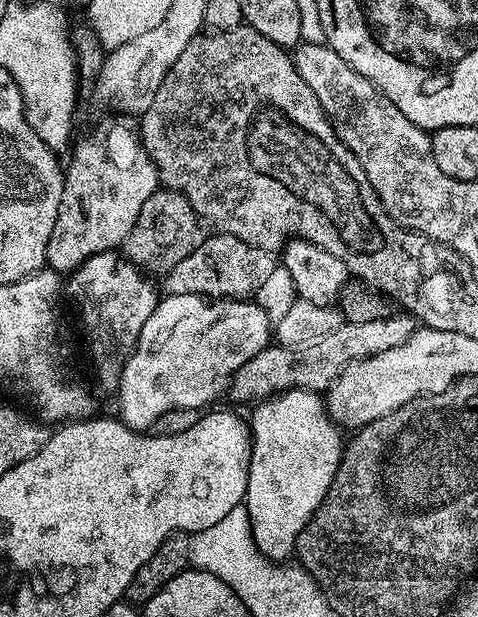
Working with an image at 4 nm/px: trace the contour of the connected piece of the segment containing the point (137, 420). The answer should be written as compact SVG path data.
M164 294L123 366L118 418L129 430L143 433L154 428L157 417L169 409L206 408L206 403L224 394L229 377L272 339L273 324L258 302Z

